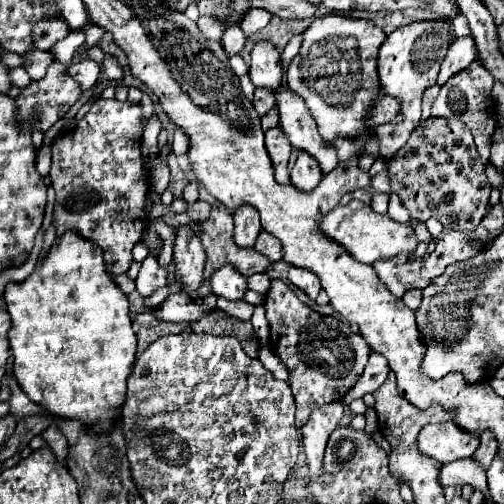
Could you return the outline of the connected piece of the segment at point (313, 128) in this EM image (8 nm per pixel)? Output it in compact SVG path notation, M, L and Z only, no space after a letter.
M279 87L273 95L279 107L279 125L291 145L315 157L323 175L333 171L339 165L337 151L333 151L333 147L329 147L329 143L325 143L325 139L319 135L315 119L311 117L303 99L299 99L299 95L291 89L283 87Z

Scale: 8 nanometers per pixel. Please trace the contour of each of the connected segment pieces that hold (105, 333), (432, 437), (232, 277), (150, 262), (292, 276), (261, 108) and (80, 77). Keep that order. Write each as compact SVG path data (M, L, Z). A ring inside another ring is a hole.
M71 231L65 233L27 281L7 285L3 299L13 321L7 335L13 353L13 373L25 395L57 419L77 419L93 433L109 433L119 419L119 409L125 405L137 337L131 327L127 297L105 271L101 247Z
M453 421L427 425L417 437L417 445L423 455L437 459L439 463L451 463L455 459L467 459L479 447L479 437L461 431Z
M231 265L221 267L219 271L215 271L209 279L211 289L215 295L229 299L229 301L243 301L247 287L247 277L239 275Z
M149 255L143 265L141 265L141 271L139 271L139 277L137 277L137 291L147 297L151 295L155 289L163 287L167 283L167 269L159 267L157 259L153 255Z
M291 267L289 271L289 281L299 287L301 291L305 291L309 295L309 299L317 299L317 293L321 291L321 285L319 285L319 279L317 275L313 275L309 269L299 269L299 267Z
M255 89L255 101L253 101L253 107L257 111L259 117L267 115L273 107L275 107L275 99L271 95L271 91L267 89Z
M85 59L85 61L81 61L81 63L73 63L73 65L69 67L69 75L79 83L81 91L85 93L85 91L89 91L89 89L97 83L97 79L99 79L99 65L97 65L95 61L91 61L91 59Z

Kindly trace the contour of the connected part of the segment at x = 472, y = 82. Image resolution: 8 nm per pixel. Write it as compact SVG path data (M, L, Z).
M473 61L465 71L457 73L441 87L441 93L437 95L437 99L433 101L433 107L431 107L431 117L457 117L469 127L469 131L475 137L477 151L481 153L481 159L485 163L489 163L491 137L495 133L495 103L491 97L493 83L495 83L493 75L489 75L489 71L485 71L485 67L481 67L479 63Z

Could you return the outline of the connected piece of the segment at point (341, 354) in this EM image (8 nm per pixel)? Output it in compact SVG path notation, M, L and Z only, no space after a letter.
M271 281L269 293L265 295L265 309L271 325L269 347L289 369L289 385L297 403L297 427L303 427L315 407L343 399L359 381L371 355L371 347L361 335L351 333L347 323L319 315L303 305L283 281Z

